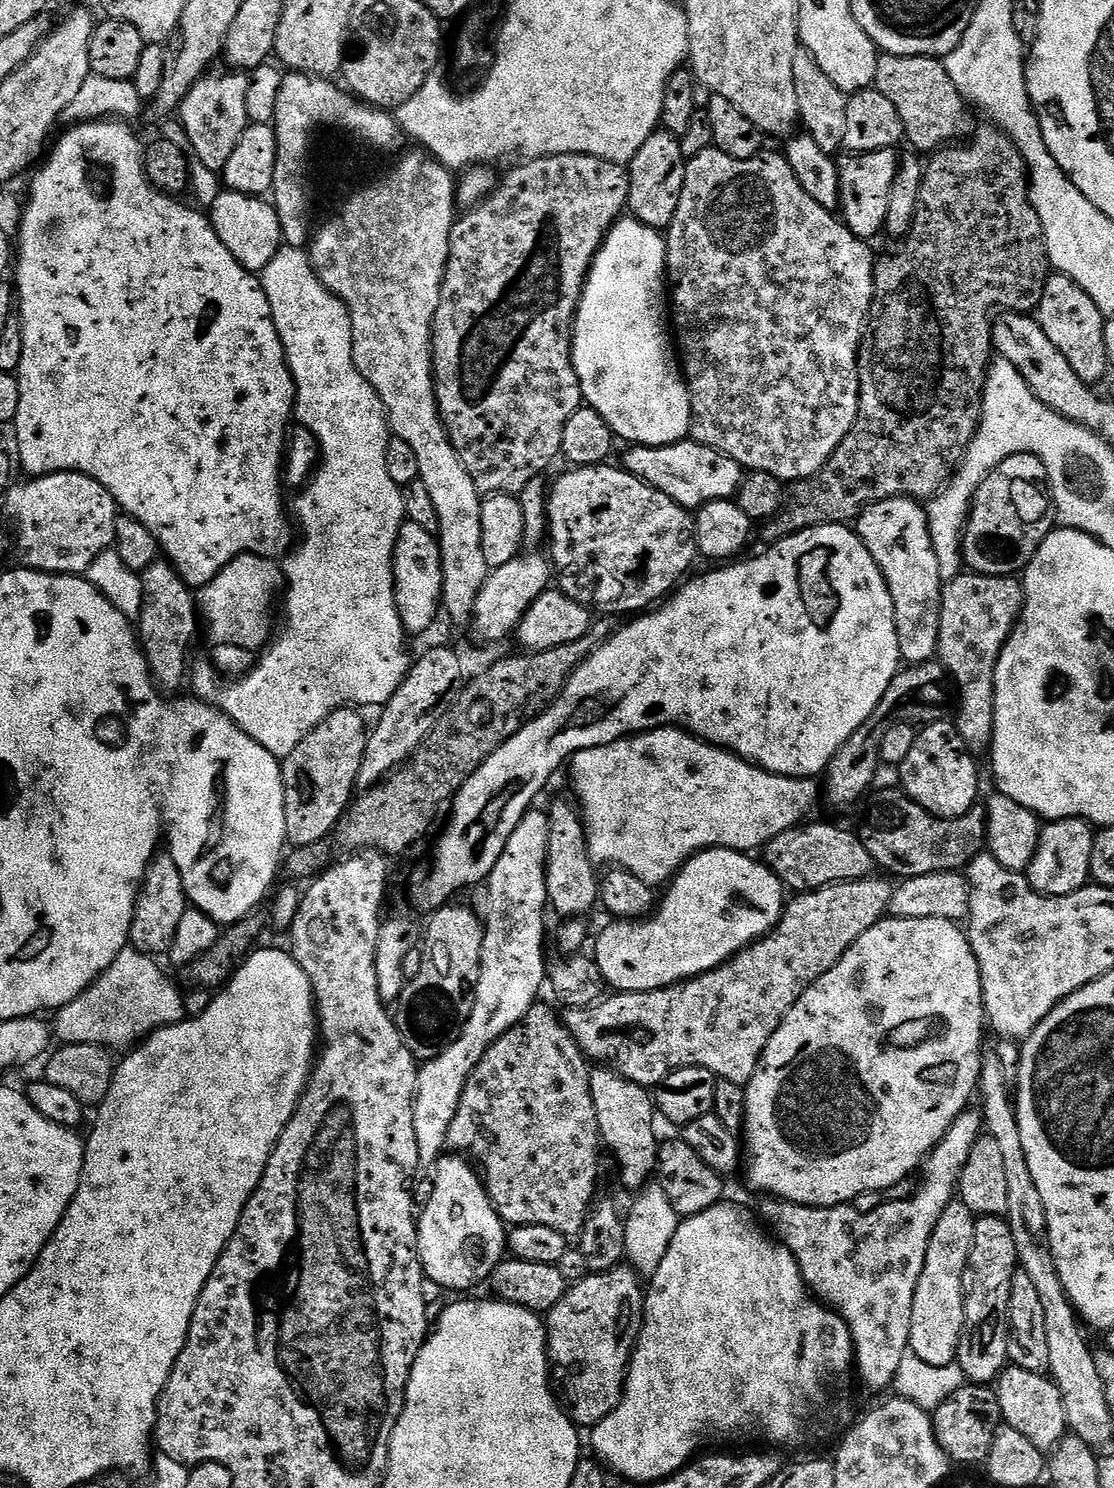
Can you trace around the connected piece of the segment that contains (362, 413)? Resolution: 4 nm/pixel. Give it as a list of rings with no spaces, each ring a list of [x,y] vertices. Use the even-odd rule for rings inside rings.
[[[281,246],[278,254],[274,254],[270,266],[264,268],[262,275],[259,277],[259,282],[264,287],[264,293],[270,302],[274,326],[280,335],[280,341],[284,347],[284,353],[288,359],[292,377],[296,382],[295,419],[316,435],[316,440],[320,444],[320,462],[312,479],[304,485],[302,491],[297,495],[301,496],[293,504],[291,501],[290,504],[290,512],[294,517],[295,527],[298,529],[298,543],[282,560],[286,591],[282,596],[282,602],[284,600],[284,629],[281,630],[280,637],[277,635],[263,649],[262,655],[255,661],[253,668],[248,673],[233,679],[231,682],[217,672],[215,665],[207,659],[200,660],[197,664],[195,661],[190,668],[190,688],[192,684],[193,690],[196,691],[193,693],[199,699],[206,701],[207,704],[216,705],[243,732],[250,734],[250,738],[254,738],[256,742],[266,746],[266,750],[270,750],[270,754],[274,754],[277,758],[283,758],[289,756],[294,750],[294,746],[298,746],[298,742],[302,742],[302,738],[306,738],[306,734],[310,734],[310,730],[318,727],[337,708],[361,706],[360,704],[383,706],[387,704],[390,698],[394,698],[398,686],[402,686],[402,682],[408,676],[410,656],[408,660],[408,648],[404,645],[406,633],[404,624],[400,621],[398,606],[396,605],[394,570],[392,569],[398,534],[402,525],[406,523],[406,513],[404,511],[405,493],[400,486],[395,484],[394,479],[390,478],[390,471],[387,469],[387,448],[390,439],[388,413],[384,411],[384,404],[380,401],[380,395],[376,393],[374,386],[370,386],[370,382],[366,382],[366,378],[362,378],[362,374],[354,362],[354,354],[352,353],[352,319],[348,313],[348,308],[344,305],[344,301],[339,296],[335,296],[324,285],[323,280],[320,279],[319,272],[316,271],[312,263],[311,255],[304,248]]]

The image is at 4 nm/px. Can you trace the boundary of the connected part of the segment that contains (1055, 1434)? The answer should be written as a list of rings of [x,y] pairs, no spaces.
[[[1008,1366],[1000,1373],[995,1390],[1003,1423],[1018,1430],[1018,1434],[1023,1434],[1025,1438],[1030,1438],[1030,1442],[1034,1442],[1034,1446],[1038,1446],[1040,1452],[1051,1453],[1064,1439],[1069,1431],[1067,1412],[1055,1380],[1038,1372]]]

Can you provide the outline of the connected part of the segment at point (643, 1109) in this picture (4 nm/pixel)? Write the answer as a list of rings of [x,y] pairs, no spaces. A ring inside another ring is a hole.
[[[596,1066],[591,1069],[590,1094],[594,1098],[594,1114],[598,1114],[598,1130],[605,1149],[612,1151],[620,1167],[620,1180],[632,1191],[639,1193],[649,1187],[656,1176],[656,1159],[661,1141],[656,1140],[656,1128],[652,1123],[658,1120],[653,1097],[649,1089],[619,1076],[613,1068]]]

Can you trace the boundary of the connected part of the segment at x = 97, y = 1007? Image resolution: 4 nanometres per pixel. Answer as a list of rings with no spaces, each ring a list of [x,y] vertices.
[[[131,946],[123,948],[118,958],[114,958],[112,965],[90,985],[88,991],[71,1000],[69,1004],[63,1004],[61,1008],[55,1009],[56,1021],[52,1020],[50,1024],[55,1039],[57,1041],[60,1039],[61,1045],[101,1044],[106,1049],[124,1054],[147,1040],[160,1028],[179,1024],[186,1016],[184,996],[172,985],[171,978],[160,969],[160,964],[156,960],[159,959],[155,955],[140,952],[137,948]]]

